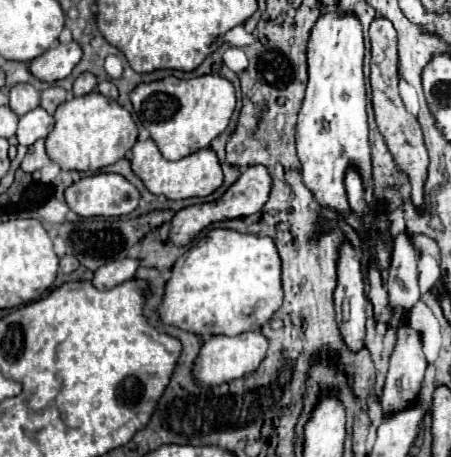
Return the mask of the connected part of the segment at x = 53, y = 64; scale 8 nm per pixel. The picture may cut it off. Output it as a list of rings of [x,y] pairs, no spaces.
[[[70,41],[66,45],[58,43],[46,53],[42,53],[40,57],[36,57],[30,63],[30,71],[40,81],[52,83],[68,77],[72,69],[80,63],[80,59],[82,59],[82,47],[76,41]]]

